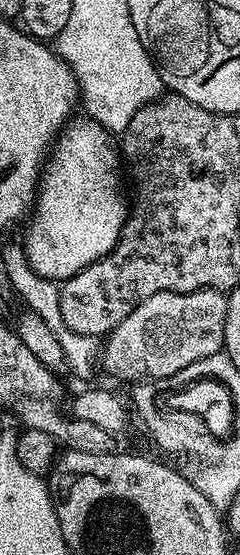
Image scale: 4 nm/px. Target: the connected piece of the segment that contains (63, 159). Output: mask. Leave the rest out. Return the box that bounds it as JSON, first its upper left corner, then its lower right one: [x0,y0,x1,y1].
[24,119,128,283]

